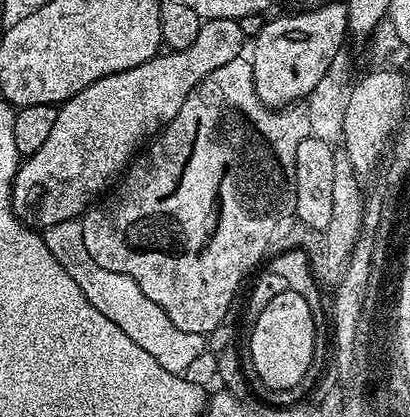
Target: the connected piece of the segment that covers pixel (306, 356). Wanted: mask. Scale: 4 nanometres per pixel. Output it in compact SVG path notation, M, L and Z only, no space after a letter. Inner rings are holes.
M288 291L273 298L262 310L257 322L249 328L249 334L253 366L266 386L273 390L287 390L307 380L307 371L313 362L315 330L313 314L301 294Z

